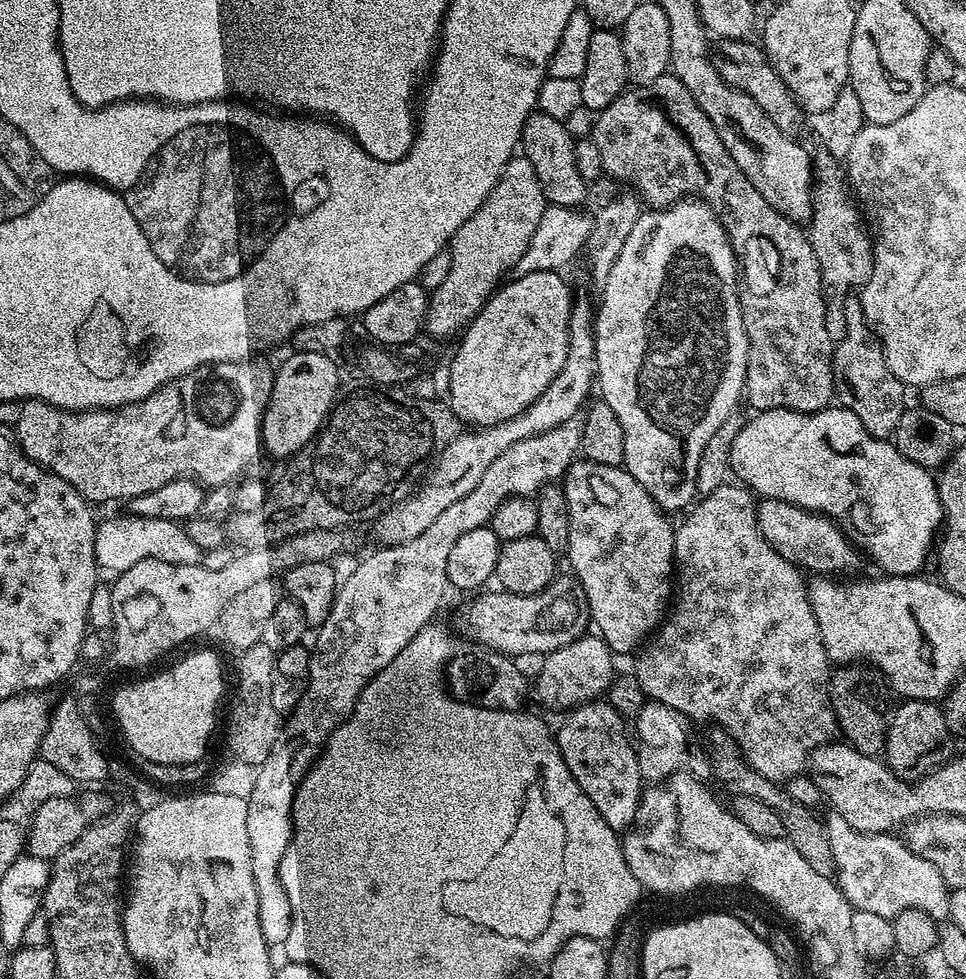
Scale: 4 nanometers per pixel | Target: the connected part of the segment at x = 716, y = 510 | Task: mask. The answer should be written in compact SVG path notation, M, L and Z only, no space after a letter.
M729 482L718 486L718 490L714 490L708 496L700 496L683 517L685 520L681 522L680 528L678 524L675 529L674 572L678 578L680 575L680 597L676 600L676 609L673 610L672 617L668 616L663 621L658 632L660 641L656 646L656 701L673 707L674 710L684 713L693 721L694 719L713 720L716 723L713 725L719 726L736 741L740 752L754 771L770 780L787 782L793 776L799 776L805 771L808 753L813 752L820 744L829 743L837 735L838 729L836 715L828 697L830 661L826 654L826 646L822 646L818 618L814 618L814 610L810 606L805 577L800 577L803 576L801 569L791 564L786 558L782 558L782 554L778 554L778 550L774 550L774 546L766 542L758 526L756 506L757 501L747 487Z

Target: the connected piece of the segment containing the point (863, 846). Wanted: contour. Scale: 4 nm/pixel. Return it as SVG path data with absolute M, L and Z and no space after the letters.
M835 814L829 815L829 820L826 820L826 835L828 840L840 840L840 852L858 852L858 864L866 864L866 868L872 868L872 876L876 878L876 884L886 882L884 876L890 874L890 896L888 892L878 892L878 904L880 904L880 915L886 917L897 916L902 910L922 910L928 912L933 920L943 922L949 919L948 914L948 898L950 889L945 884L942 874L934 866L930 866L930 862L926 862L926 858L918 858L918 854L914 854L908 849L908 845L904 843L903 839L897 838L892 834L873 834L870 832L859 832L854 830L841 816Z

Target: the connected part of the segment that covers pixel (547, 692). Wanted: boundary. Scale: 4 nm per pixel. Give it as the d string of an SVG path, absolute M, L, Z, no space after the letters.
M585 634L574 642L562 646L558 650L547 653L539 661L540 673L531 685L530 692L544 708L564 708L571 710L580 704L599 700L612 686L614 654L608 648L608 643L598 634Z

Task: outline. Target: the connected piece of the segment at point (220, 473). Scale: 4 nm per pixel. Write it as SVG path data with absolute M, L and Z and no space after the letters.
M251 359L227 360L196 368L164 384L146 399L120 408L66 412L45 400L25 400L16 410L16 443L35 464L70 482L89 502L127 502L133 496L150 494L150 490L166 486L166 482L189 478L201 486L232 484L235 476L250 467L256 455L261 455L260 427L272 393L273 369L252 363Z

